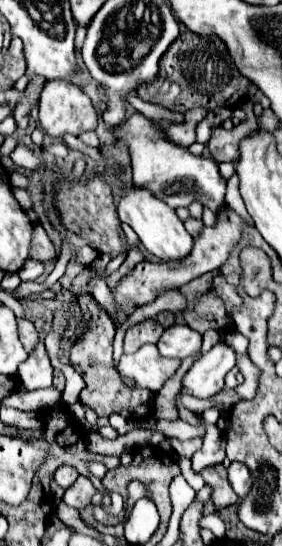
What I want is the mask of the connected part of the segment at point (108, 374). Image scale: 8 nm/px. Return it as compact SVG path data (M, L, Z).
M80 295L80 309L86 321L86 331L76 339L72 351L70 351L70 365L76 369L76 373L86 381L86 387L80 393L80 401L86 403L88 407L92 407L98 417L108 417L112 413L118 413L122 417L126 417L128 421L138 421L150 415L150 399L152 393L150 391L134 391L128 389L122 381L118 371L114 369L112 363L112 339L116 333L116 327L112 323L112 319L96 305L92 303L92 295Z

